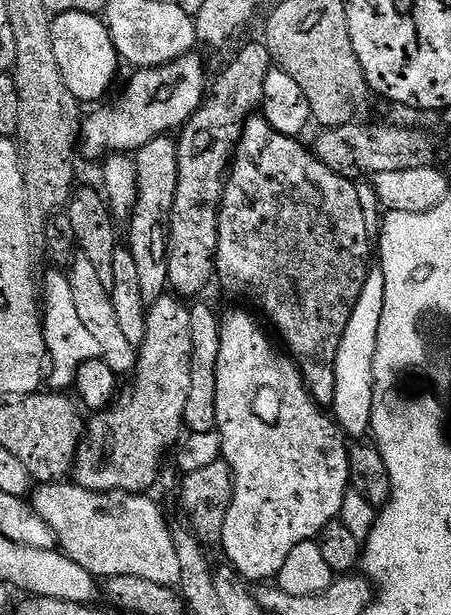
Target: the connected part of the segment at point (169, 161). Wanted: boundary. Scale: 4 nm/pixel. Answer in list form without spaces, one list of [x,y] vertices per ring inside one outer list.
[[[167,135],[158,136],[139,148],[134,161],[137,166],[137,198],[133,214],[128,221],[130,241],[128,247],[139,273],[140,291],[147,306],[156,303],[169,287],[167,246],[176,185],[179,181],[177,143]]]

